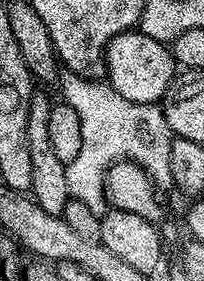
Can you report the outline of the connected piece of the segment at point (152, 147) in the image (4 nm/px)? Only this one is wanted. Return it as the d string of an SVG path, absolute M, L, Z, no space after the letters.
M63 74L61 102L72 105L80 116L80 154L67 163L68 193L71 199L84 201L92 213L103 216L108 210L105 189L106 171L114 163L130 160L150 175L158 189L174 187L172 169L168 169L168 153L172 153L172 132L161 106L137 103L120 97L109 82L85 79L79 75Z

